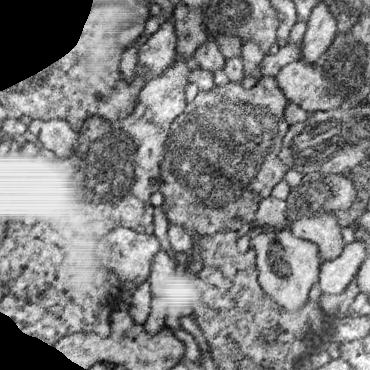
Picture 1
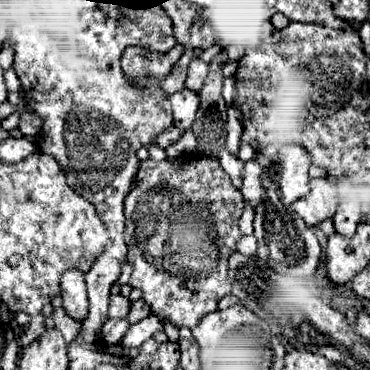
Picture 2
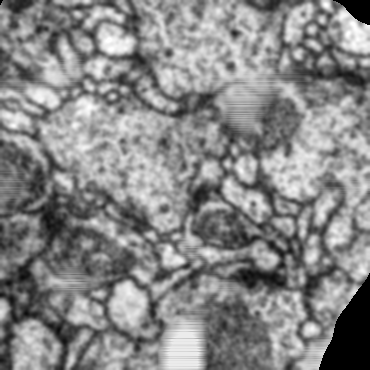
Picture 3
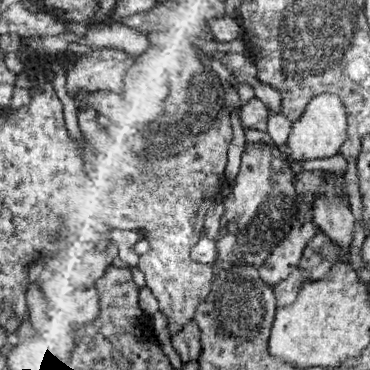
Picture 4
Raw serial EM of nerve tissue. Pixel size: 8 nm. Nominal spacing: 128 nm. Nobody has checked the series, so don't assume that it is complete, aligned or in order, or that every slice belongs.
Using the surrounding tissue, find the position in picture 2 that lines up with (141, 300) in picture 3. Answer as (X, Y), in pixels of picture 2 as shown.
(309, 187)

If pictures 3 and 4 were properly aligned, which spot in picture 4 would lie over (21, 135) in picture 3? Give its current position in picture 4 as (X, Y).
(195, 305)

